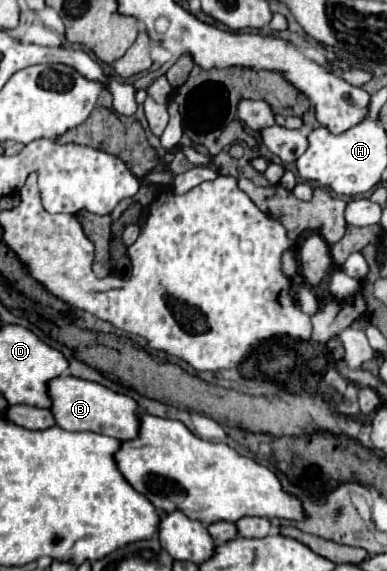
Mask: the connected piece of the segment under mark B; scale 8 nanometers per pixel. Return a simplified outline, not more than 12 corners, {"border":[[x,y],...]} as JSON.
{"border":[[61,375],[51,413],[65,431],[121,441],[139,435],[129,395]]}

